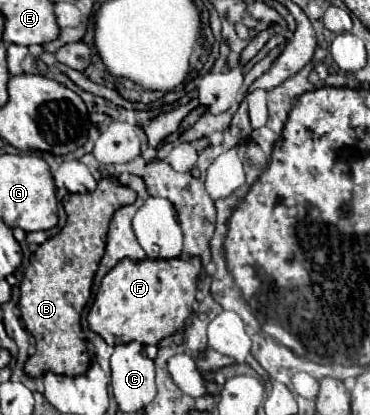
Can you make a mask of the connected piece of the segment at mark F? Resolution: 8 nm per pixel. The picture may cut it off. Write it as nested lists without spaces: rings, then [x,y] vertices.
[[[191,257],[189,261],[183,259],[143,259],[143,261],[131,261],[121,259],[101,281],[99,291],[95,295],[95,301],[89,309],[87,321],[89,329],[105,339],[107,345],[123,345],[137,341],[141,345],[159,345],[163,339],[175,335],[179,329],[185,327],[187,317],[193,313],[193,301],[197,293],[197,281],[199,281],[201,261],[197,257]]]

